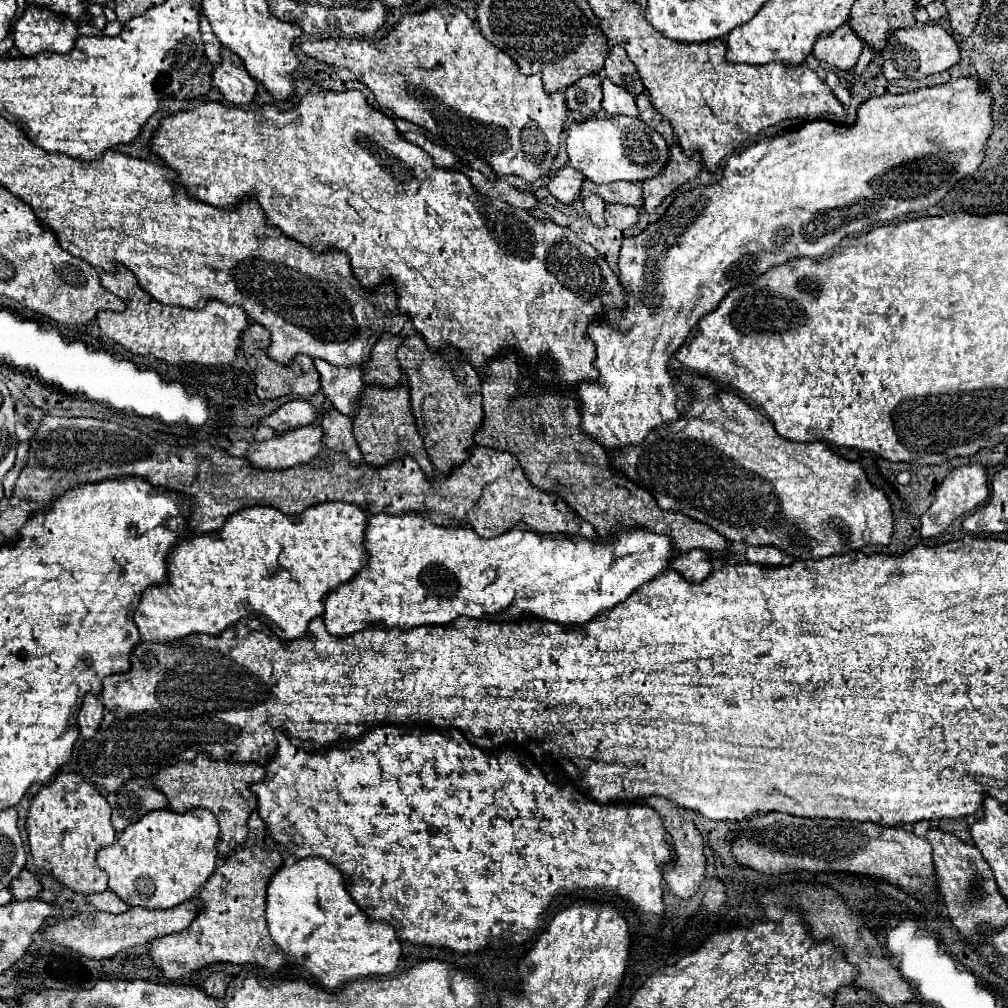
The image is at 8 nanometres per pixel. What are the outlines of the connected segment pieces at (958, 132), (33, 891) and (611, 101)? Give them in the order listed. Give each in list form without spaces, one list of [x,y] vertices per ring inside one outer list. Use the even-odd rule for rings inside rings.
[[[958,78],[948,84],[940,84],[934,88],[920,88],[916,92],[906,92],[900,96],[884,94],[880,98],[870,98],[868,102],[864,102],[858,108],[858,118],[856,118],[854,126],[840,126],[840,124],[826,122],[826,120],[814,120],[814,122],[806,122],[798,130],[784,132],[784,134],[778,134],[772,138],[762,138],[760,142],[756,142],[748,150],[744,150],[742,154],[732,156],[728,160],[728,166],[724,168],[720,182],[716,182],[712,186],[698,186],[694,190],[678,194],[674,204],[668,208],[668,212],[656,224],[650,224],[638,236],[626,238],[622,242],[622,250],[620,250],[618,278],[620,278],[620,284],[624,284],[624,288],[628,292],[628,308],[612,310],[608,314],[608,318],[604,320],[604,324],[588,328],[588,336],[592,338],[592,342],[596,344],[596,350],[598,350],[598,358],[596,358],[594,366],[598,368],[600,378],[596,382],[582,382],[578,388],[578,408],[582,414],[582,430],[588,436],[592,436],[592,440],[602,444],[606,450],[618,448],[618,446],[628,446],[634,442],[644,442],[644,438],[648,436],[650,430],[654,430],[656,426],[664,426],[678,418],[676,392],[672,386],[672,376],[668,372],[670,356],[684,344],[686,336],[690,334],[692,328],[696,328],[698,320],[702,316],[710,314],[712,310],[716,310],[716,306],[728,294],[728,290],[732,286],[738,288],[742,284],[748,284],[748,280],[754,282],[760,274],[764,274],[772,266],[782,266],[794,258],[818,258],[818,256],[834,250],[842,238],[858,236],[858,234],[866,232],[868,228],[872,228],[876,222],[890,224],[894,218],[898,218],[902,214],[922,212],[922,210],[928,210],[930,206],[938,204],[954,188],[954,184],[958,184],[962,178],[970,176],[984,160],[986,140],[992,134],[992,126],[994,126],[992,124],[992,98],[984,92],[984,86],[988,82],[990,82],[990,78],[988,80]]]
[[[22,870],[12,882],[10,882],[10,892],[16,900],[28,900],[28,898],[36,898],[42,890],[42,884],[40,880],[28,872],[28,870]]]
[[[604,78],[602,82],[602,110],[606,116],[630,116],[630,118],[638,118],[638,106],[636,106],[636,98],[632,94],[628,94],[624,88],[612,84],[608,78]]]

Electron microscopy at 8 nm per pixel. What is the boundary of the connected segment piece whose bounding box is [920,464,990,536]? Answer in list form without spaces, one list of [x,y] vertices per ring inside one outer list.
[[[970,464],[970,466],[960,466],[954,468],[942,482],[942,486],[936,490],[936,498],[932,506],[922,514],[922,536],[936,536],[944,532],[954,518],[966,516],[980,508],[980,504],[986,502],[988,498],[988,478],[986,478],[986,468],[980,464]]]

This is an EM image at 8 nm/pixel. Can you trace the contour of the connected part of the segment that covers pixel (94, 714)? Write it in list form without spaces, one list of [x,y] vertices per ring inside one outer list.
[[[86,694],[84,696],[84,702],[82,702],[82,708],[80,708],[80,714],[78,714],[78,726],[80,726],[80,732],[82,734],[94,734],[104,718],[104,706],[102,706],[102,698],[100,694],[94,696],[94,694]]]

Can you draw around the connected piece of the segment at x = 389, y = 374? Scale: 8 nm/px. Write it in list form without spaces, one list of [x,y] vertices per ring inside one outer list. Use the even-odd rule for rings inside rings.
[[[384,334],[376,346],[372,348],[370,360],[364,364],[364,382],[376,384],[382,388],[396,388],[398,384],[406,384],[406,374],[396,362],[396,350],[404,344],[400,336]]]

